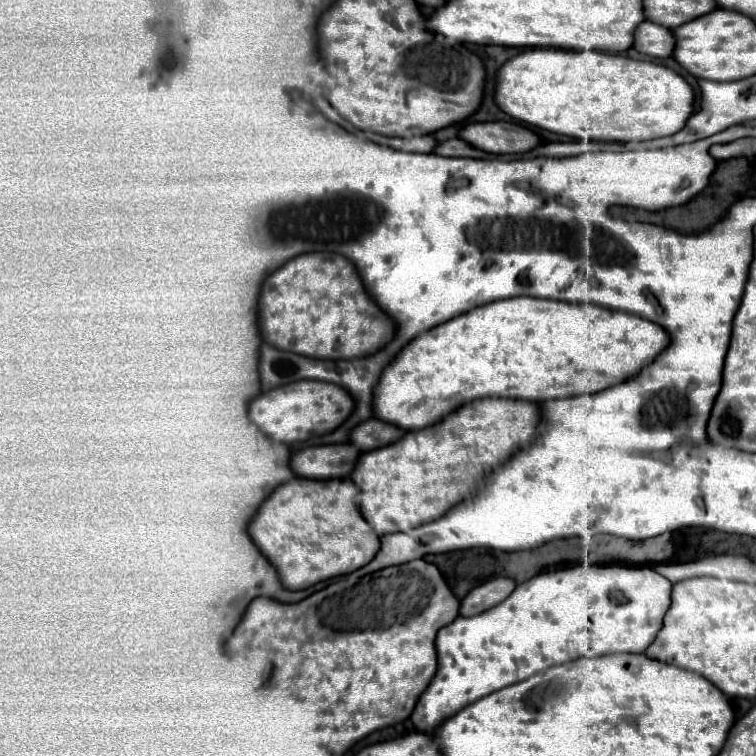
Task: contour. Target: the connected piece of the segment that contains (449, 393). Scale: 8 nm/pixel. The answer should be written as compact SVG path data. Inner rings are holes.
M511 297L475 307L411 341L383 371L375 387L375 417L407 431L443 421L461 405L483 397L549 401L591 395L615 387L651 365L669 345L669 333L643 317L611 311L595 303L565 303L537 297Z

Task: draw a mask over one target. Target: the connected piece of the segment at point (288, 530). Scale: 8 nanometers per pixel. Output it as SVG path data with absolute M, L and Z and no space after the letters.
M295 477L277 487L259 507L249 533L279 571L287 589L307 589L319 581L349 575L379 553L381 537L363 519L357 497L357 485L347 479L319 481Z

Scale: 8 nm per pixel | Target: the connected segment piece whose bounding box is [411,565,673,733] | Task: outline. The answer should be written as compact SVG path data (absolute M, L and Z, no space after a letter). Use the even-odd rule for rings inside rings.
M575 565L569 569L541 573L521 585L493 609L475 617L457 617L437 633L437 673L421 695L411 721L417 731L431 733L465 705L493 691L519 683L547 667L575 661L579 657L599 657L607 653L643 653L663 627L663 617L671 605L673 583L649 567L625 565Z

